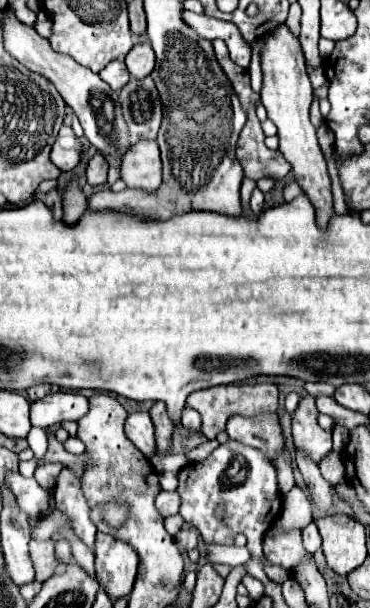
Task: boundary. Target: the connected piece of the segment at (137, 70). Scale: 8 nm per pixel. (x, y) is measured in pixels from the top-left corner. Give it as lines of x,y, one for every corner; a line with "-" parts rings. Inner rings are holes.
149,43
135,45
125,57
125,65
127,65
127,71
131,73
131,77
135,77
135,79
145,79
147,75
151,75
153,67
155,67
155,53
153,53
151,45

